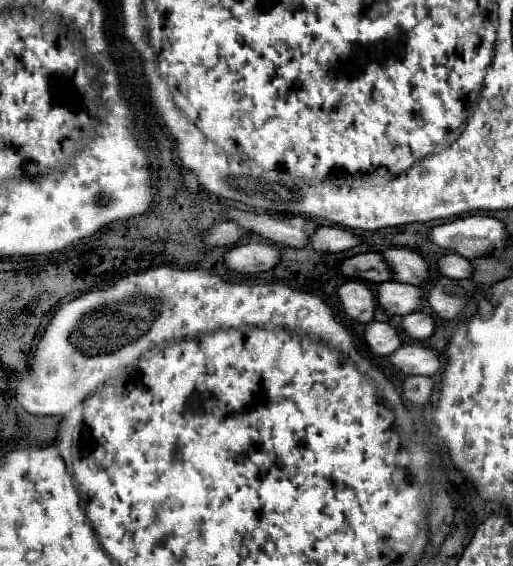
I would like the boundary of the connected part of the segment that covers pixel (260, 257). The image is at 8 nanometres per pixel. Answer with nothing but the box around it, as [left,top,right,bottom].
[225,243,281,273]

